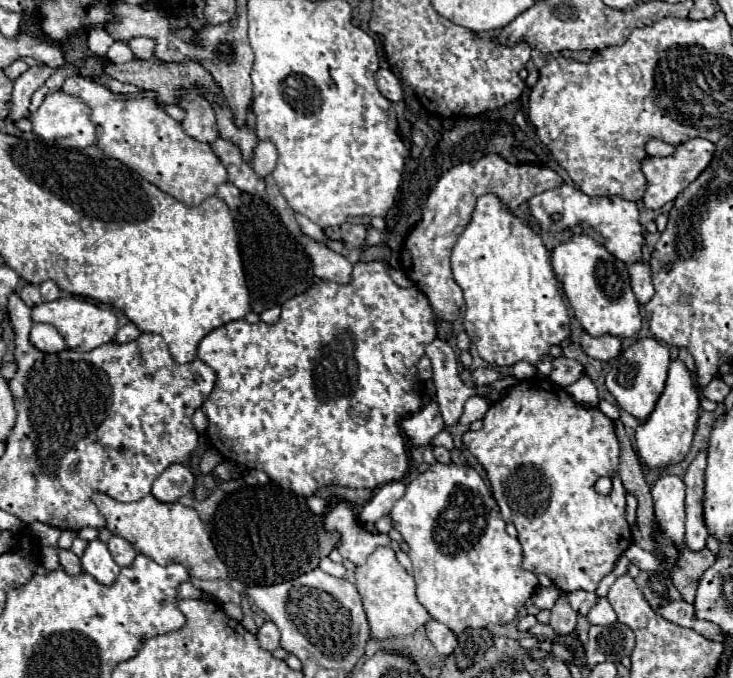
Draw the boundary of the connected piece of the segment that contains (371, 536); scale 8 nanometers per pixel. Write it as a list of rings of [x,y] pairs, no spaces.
[[[337,503],[333,509],[327,511],[325,529],[341,533],[337,549],[345,559],[349,559],[355,565],[363,563],[363,559],[367,559],[367,555],[371,555],[375,547],[391,543],[387,535],[365,531],[355,513],[345,503]]]

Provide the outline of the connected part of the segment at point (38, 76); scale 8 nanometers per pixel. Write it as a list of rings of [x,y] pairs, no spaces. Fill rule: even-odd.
[[[33,65],[29,67],[17,81],[11,93],[11,111],[9,111],[9,119],[11,121],[19,121],[23,117],[29,117],[29,101],[31,95],[49,79],[49,75],[55,69],[47,67],[47,65]]]

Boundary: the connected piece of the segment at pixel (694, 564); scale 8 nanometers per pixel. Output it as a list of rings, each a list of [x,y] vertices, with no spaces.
[[[683,547],[679,567],[677,567],[677,571],[671,573],[671,581],[687,603],[695,601],[699,579],[713,563],[715,563],[715,557],[709,549],[693,553],[689,547]]]

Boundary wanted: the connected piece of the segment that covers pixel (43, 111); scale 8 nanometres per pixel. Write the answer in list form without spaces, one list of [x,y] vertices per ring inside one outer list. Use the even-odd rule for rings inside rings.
[[[55,91],[45,97],[41,107],[29,117],[29,121],[33,123],[33,133],[37,137],[45,139],[46,142],[55,141],[61,147],[83,149],[83,147],[95,145],[95,127],[89,119],[89,113],[91,113],[91,109],[79,97],[71,97],[67,93]]]

